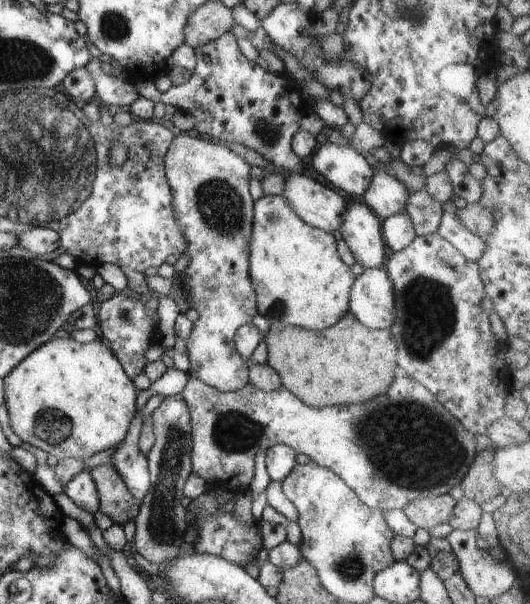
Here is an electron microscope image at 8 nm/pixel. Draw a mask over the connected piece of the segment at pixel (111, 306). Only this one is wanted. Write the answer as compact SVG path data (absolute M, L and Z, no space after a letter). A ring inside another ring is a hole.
M118 293L101 303L97 313L103 335L110 341L112 351L116 354L124 371L130 379L134 380L134 377L142 373L144 366L148 363L144 358L144 353L152 345L150 343L152 331L159 327L159 319L157 316L149 316L139 301L120 296Z

